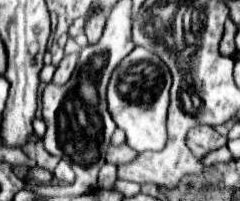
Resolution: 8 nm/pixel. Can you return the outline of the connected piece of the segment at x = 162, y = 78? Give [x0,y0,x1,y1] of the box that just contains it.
[108,46,172,152]

